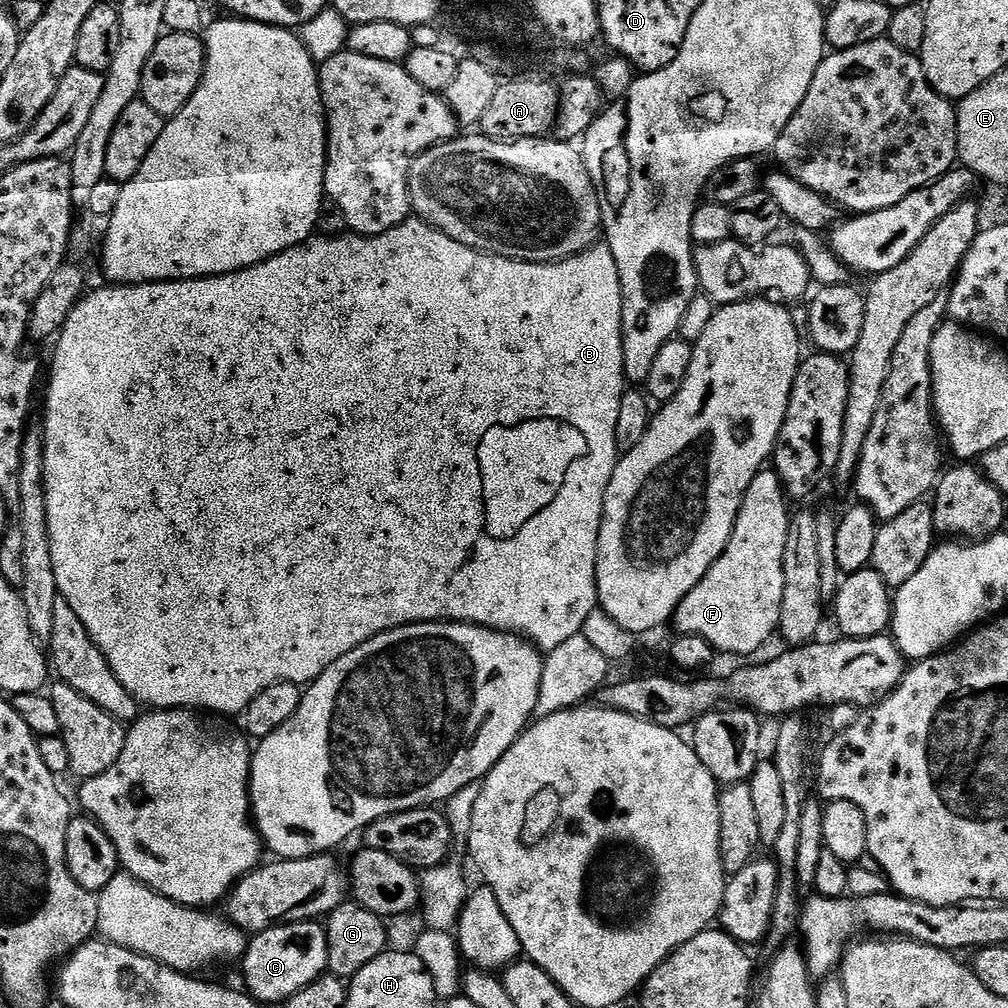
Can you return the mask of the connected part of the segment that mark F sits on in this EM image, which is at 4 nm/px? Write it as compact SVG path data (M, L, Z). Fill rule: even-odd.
M762 470L754 482L750 482L750 490L746 490L746 498L742 498L742 510L738 510L736 525L726 550L716 559L714 566L706 570L702 582L698 582L698 586L694 586L694 590L690 590L690 594L686 594L678 606L674 625L679 635L706 638L717 653L729 652L732 656L748 658L766 638L778 632L784 589L782 554L786 554L786 534L790 530L788 504L790 497L775 470Z

